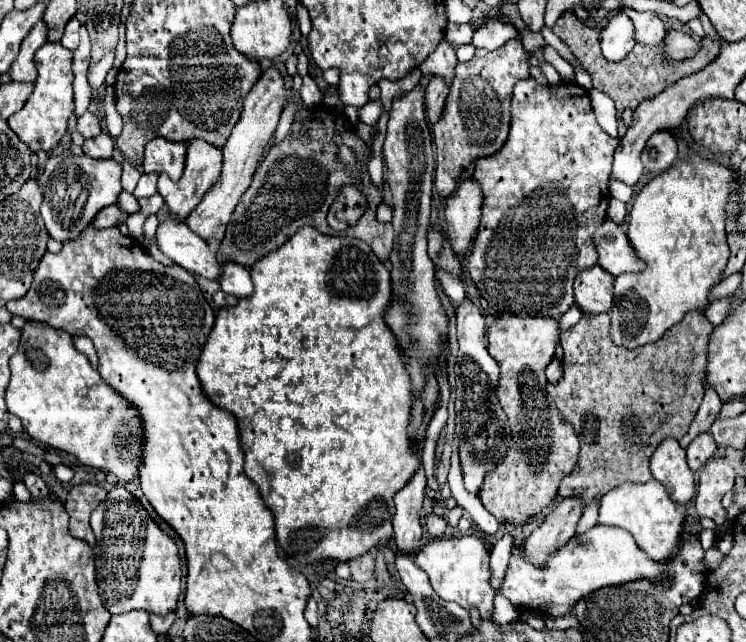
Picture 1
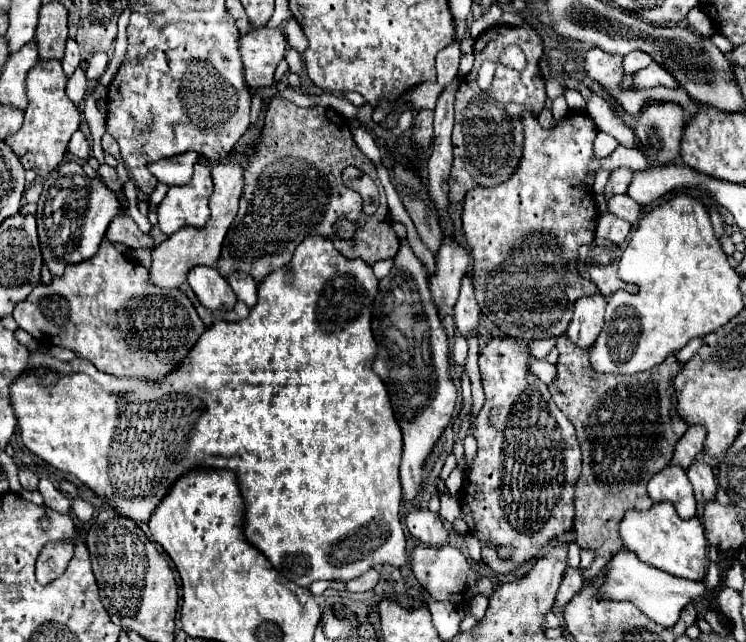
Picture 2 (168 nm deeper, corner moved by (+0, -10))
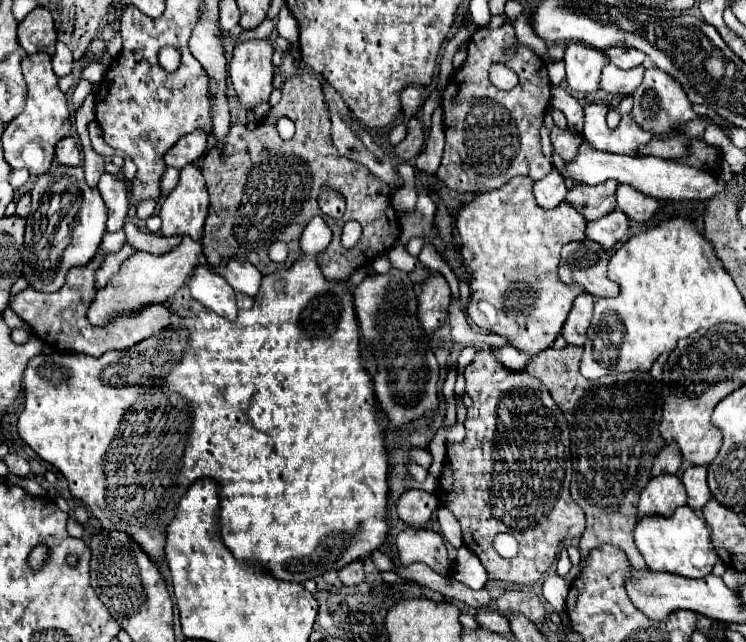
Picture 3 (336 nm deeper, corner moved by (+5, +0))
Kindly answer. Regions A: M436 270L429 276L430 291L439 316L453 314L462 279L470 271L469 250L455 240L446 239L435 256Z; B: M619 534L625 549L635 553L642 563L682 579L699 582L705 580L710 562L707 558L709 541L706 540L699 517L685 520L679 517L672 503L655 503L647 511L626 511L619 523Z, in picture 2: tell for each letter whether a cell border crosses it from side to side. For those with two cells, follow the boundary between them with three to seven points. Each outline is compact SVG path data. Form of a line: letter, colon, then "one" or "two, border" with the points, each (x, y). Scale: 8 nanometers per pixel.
A: one
B: one

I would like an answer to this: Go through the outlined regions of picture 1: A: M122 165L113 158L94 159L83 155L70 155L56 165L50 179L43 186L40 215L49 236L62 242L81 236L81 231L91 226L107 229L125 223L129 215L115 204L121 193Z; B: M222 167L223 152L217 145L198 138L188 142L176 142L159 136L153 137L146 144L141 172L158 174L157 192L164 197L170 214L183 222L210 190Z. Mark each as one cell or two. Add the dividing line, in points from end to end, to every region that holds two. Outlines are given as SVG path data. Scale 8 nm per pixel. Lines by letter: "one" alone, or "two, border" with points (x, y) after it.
A: two, border (114, 204), (103, 207), (89, 222), (90, 225)
B: two, border (187, 142), (181, 175), (174, 181), (165, 172), (158, 174)

